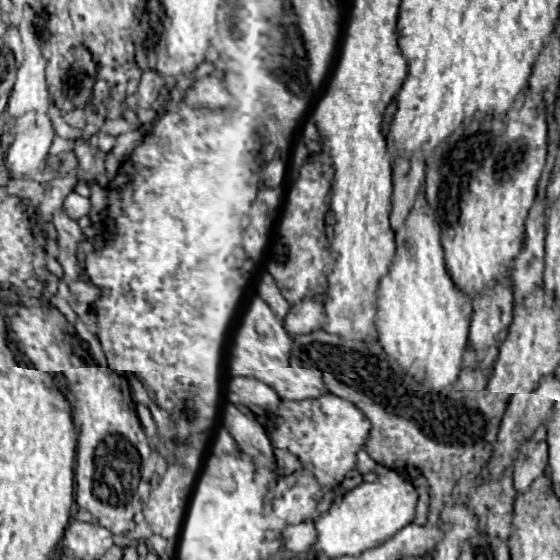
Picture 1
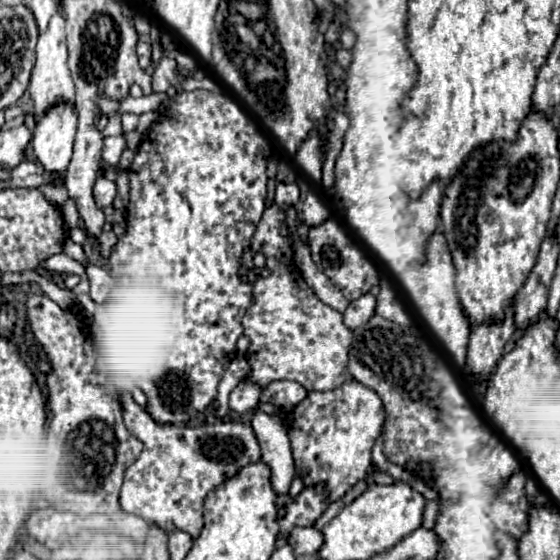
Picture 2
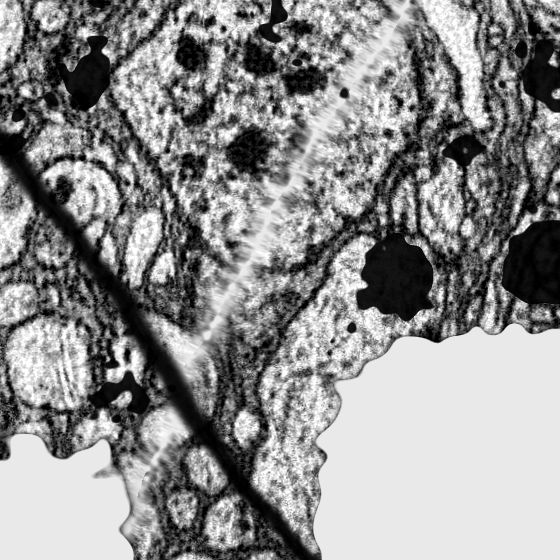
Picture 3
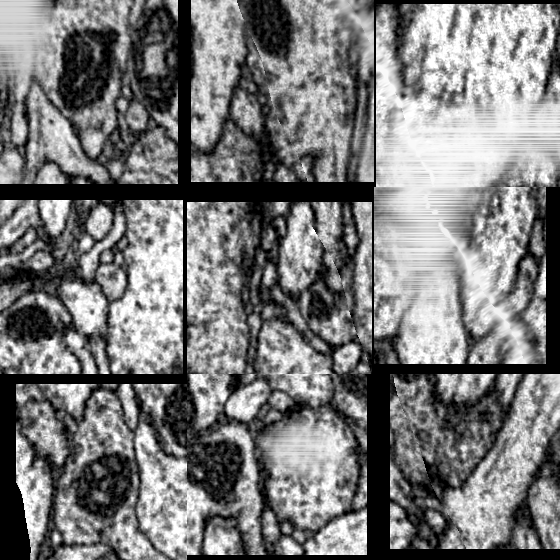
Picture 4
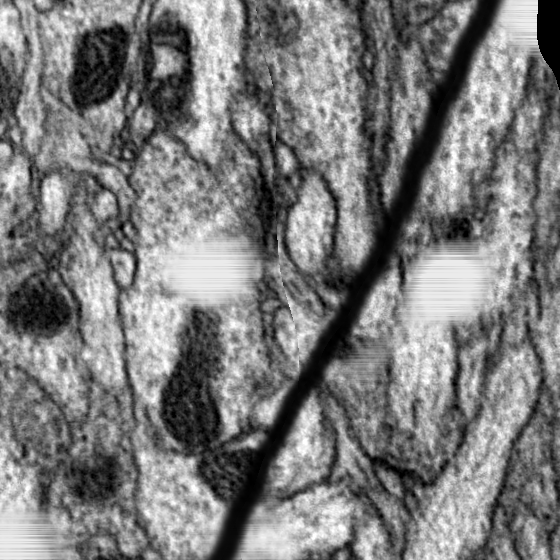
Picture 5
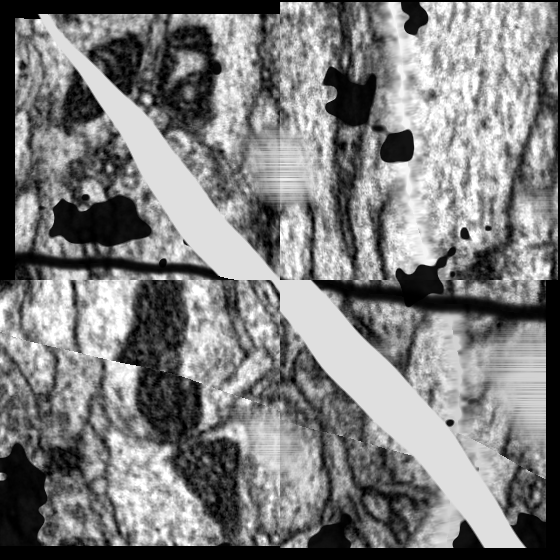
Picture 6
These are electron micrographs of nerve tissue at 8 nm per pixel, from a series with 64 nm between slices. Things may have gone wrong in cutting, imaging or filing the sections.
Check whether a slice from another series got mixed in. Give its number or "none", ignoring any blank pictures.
3

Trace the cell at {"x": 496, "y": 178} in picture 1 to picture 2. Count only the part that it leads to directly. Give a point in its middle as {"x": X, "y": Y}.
{"x": 497, "y": 211}

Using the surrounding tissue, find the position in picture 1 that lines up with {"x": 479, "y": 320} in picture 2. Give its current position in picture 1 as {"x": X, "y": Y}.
{"x": 477, "y": 307}

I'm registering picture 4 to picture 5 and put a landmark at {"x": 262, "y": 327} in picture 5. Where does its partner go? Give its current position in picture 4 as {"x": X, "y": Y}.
{"x": 248, "y": 340}

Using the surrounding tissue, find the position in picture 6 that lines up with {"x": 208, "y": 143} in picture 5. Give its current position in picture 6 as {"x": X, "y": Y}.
{"x": 224, "y": 134}

